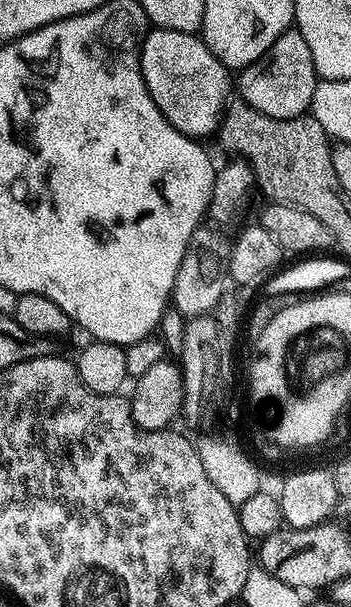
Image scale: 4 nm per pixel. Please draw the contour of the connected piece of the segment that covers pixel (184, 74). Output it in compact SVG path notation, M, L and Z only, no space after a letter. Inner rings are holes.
M151 27L142 43L142 77L152 102L156 102L160 114L168 118L173 128L191 138L219 131L232 96L232 76L208 50L201 35Z

